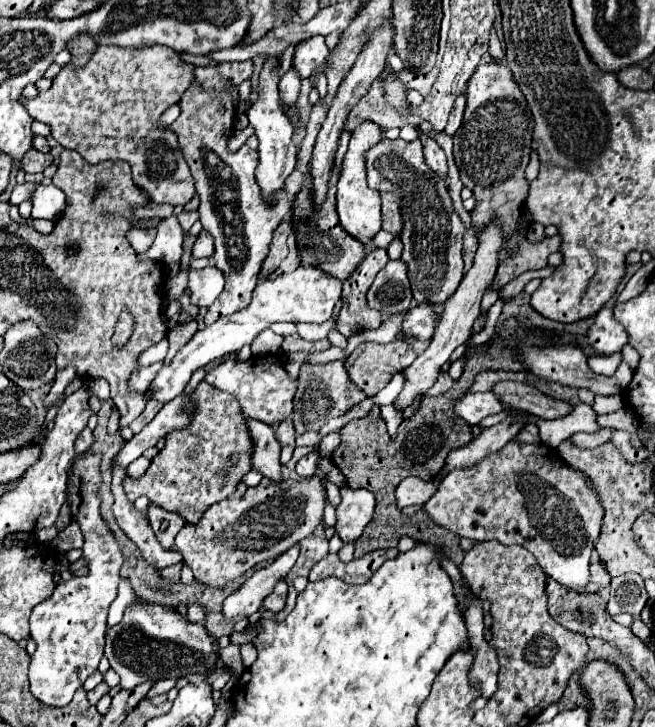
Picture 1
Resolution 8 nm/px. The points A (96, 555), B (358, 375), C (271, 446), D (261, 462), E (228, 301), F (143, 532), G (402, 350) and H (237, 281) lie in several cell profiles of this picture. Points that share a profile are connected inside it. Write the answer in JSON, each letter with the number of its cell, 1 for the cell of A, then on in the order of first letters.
{"A":1,"B":2,"C":3,"D":3,"E":4,"F":5,"G":2,"H":4}

